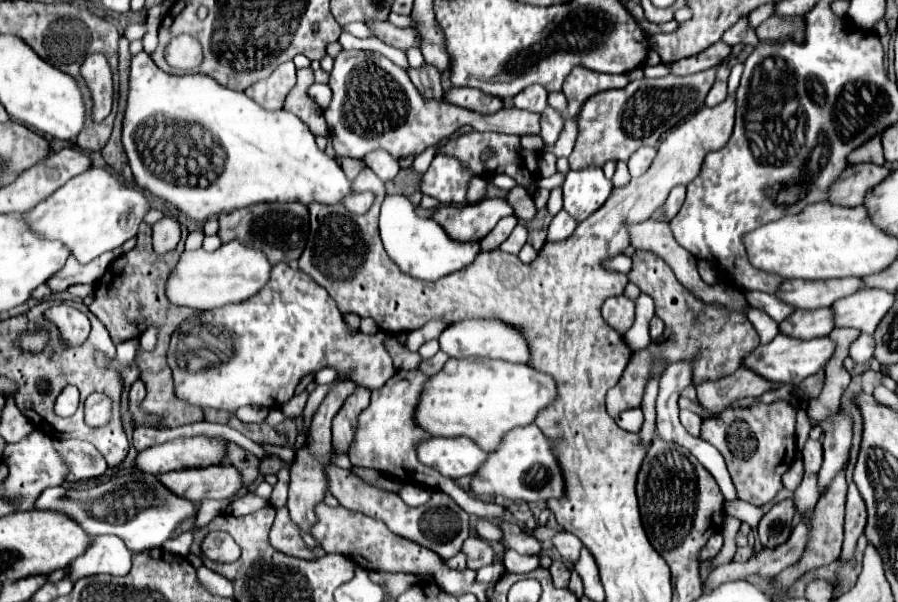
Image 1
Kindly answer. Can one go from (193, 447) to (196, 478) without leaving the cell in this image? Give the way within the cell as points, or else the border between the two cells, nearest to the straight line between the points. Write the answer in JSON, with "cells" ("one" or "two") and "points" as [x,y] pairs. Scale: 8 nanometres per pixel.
{"cells":"two","points":[[158,476],[163,473],[168,473],[169,471],[191,470],[203,467],[219,466],[220,464],[222,464]]}

